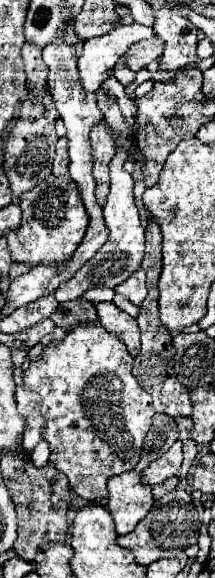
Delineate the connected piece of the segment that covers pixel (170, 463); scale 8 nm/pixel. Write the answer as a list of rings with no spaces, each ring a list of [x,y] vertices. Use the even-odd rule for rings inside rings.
[[[176,440],[168,452],[164,452],[142,472],[142,482],[148,486],[160,484],[170,476],[176,476],[180,470],[180,464],[182,464],[182,442]]]

